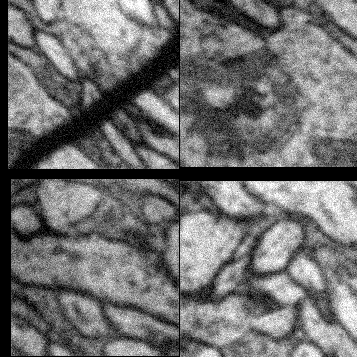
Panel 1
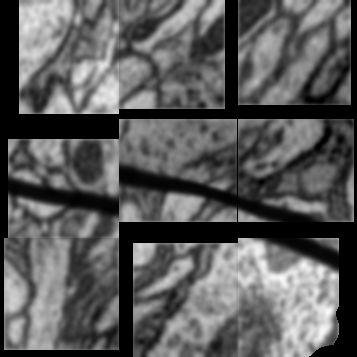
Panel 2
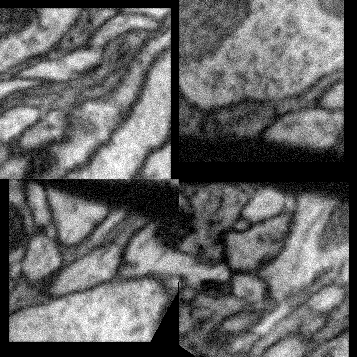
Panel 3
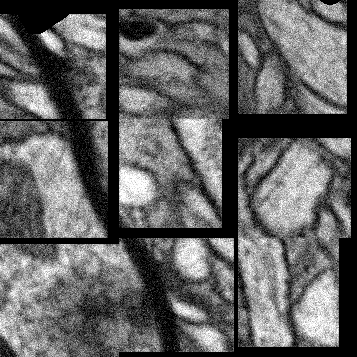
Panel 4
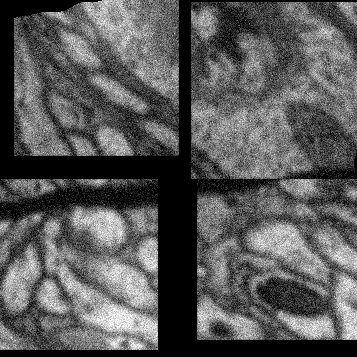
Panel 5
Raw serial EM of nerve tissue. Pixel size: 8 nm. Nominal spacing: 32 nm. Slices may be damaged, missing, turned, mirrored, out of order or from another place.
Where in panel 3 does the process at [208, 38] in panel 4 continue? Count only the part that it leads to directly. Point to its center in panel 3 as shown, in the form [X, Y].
[247, 285]

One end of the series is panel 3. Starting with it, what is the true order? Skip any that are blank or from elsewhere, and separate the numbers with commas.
3, 2, 4, 1, 5

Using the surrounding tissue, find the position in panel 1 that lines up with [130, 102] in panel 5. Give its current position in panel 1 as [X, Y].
[260, 7]

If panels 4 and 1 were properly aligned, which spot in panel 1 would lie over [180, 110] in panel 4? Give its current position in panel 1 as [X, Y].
[299, 337]

